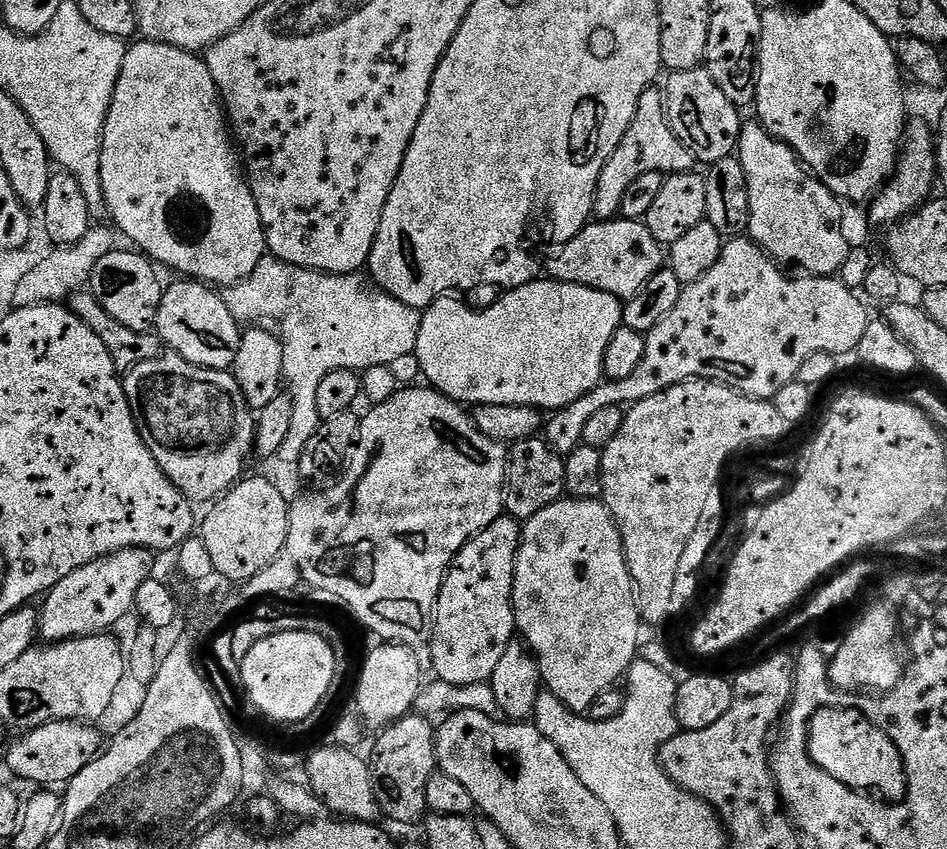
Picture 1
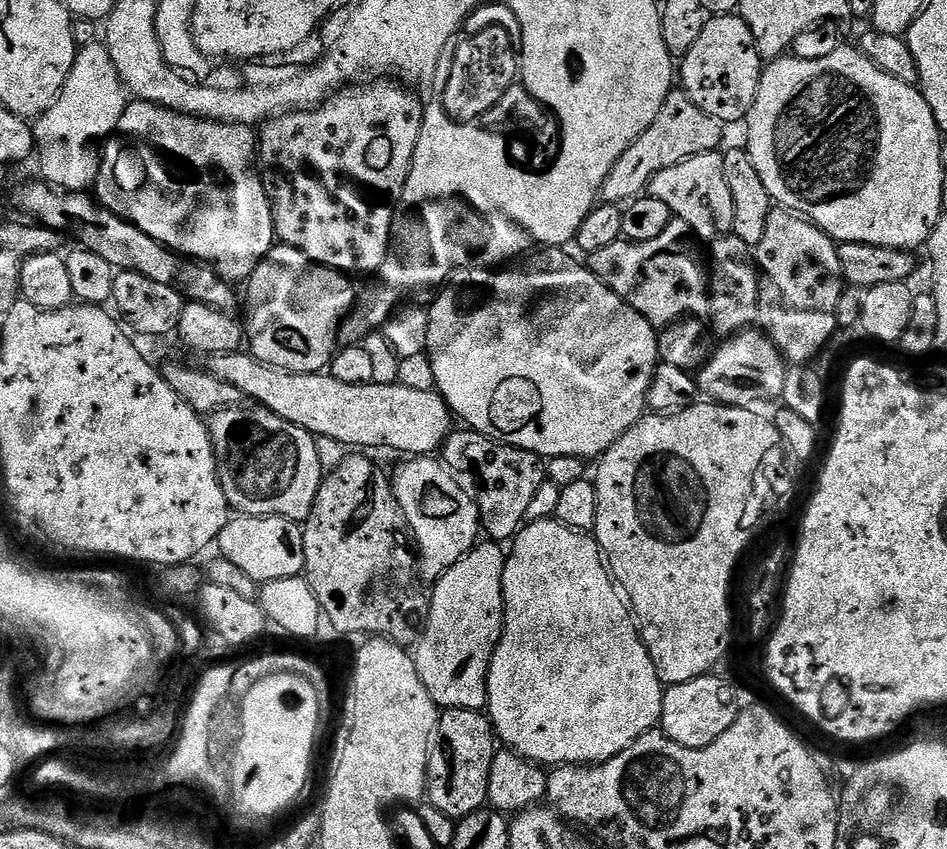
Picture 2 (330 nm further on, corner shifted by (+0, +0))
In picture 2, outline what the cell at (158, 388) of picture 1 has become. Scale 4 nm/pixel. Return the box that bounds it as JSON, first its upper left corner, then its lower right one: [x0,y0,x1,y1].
[207,406,326,522]

